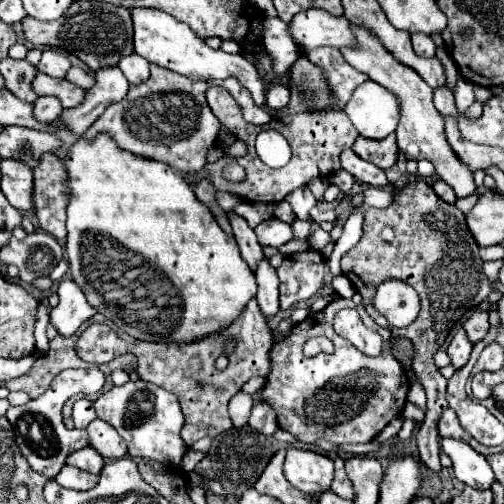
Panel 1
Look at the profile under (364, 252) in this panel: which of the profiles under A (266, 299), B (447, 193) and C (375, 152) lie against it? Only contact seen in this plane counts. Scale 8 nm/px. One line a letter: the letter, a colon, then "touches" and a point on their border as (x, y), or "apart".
A: apart
B: touches (440, 196)
C: apart

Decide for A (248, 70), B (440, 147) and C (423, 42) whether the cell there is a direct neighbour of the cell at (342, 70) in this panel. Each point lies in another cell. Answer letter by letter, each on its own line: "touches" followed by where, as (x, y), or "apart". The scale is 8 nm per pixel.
A: apart
B: touches (352, 65)
C: apart

